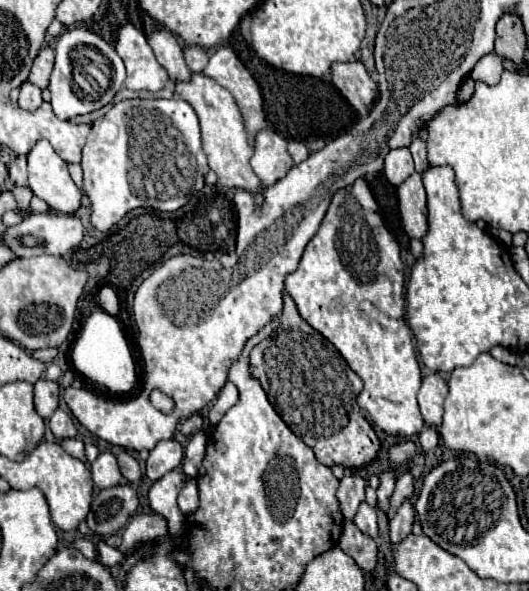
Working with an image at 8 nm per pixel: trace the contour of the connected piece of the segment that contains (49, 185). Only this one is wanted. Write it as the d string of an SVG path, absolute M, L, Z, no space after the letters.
M39 140L29 152L29 188L35 196L45 200L49 208L75 214L81 206L81 190L67 172L67 164L51 148L47 140Z

